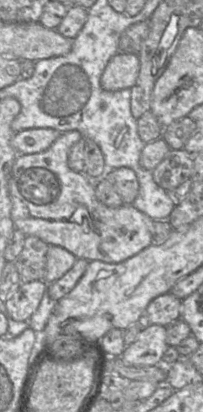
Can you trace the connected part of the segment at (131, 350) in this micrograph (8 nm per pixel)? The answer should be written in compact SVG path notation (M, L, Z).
M148 324L144 325L136 340L125 347L121 359L130 366L160 365L167 348L166 328Z

